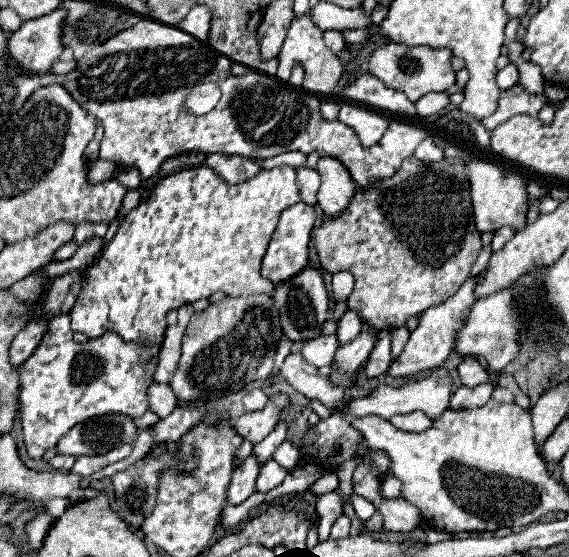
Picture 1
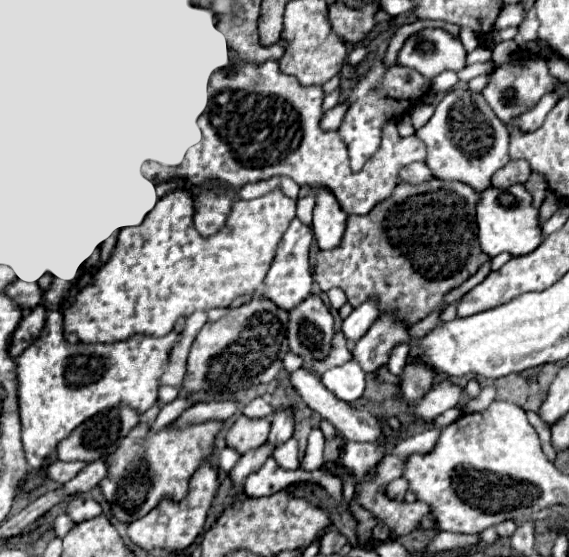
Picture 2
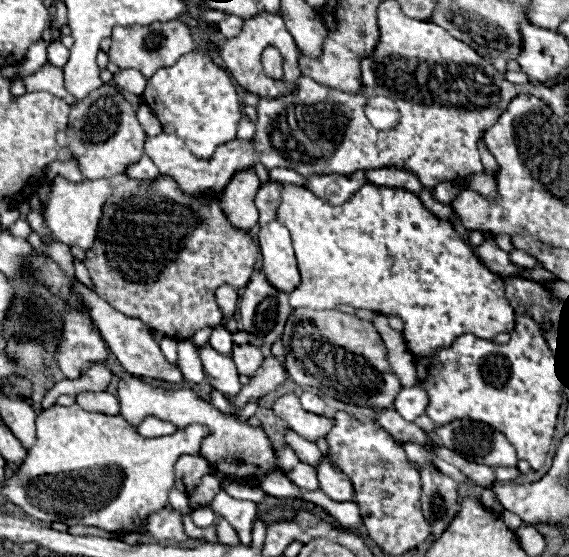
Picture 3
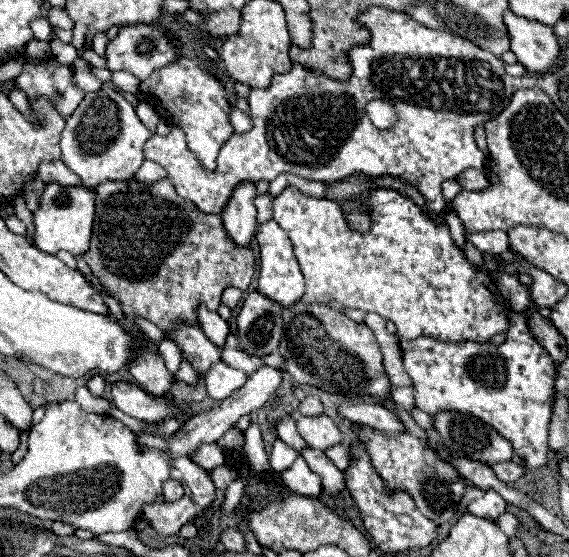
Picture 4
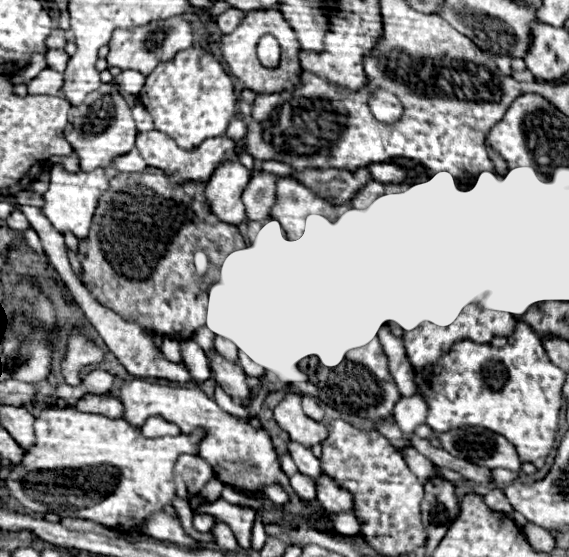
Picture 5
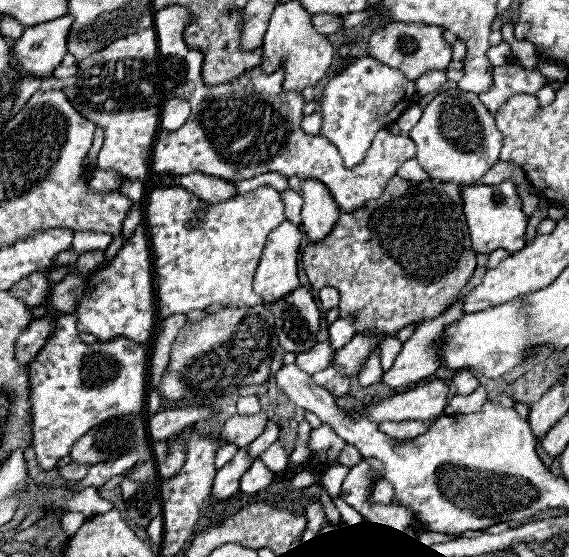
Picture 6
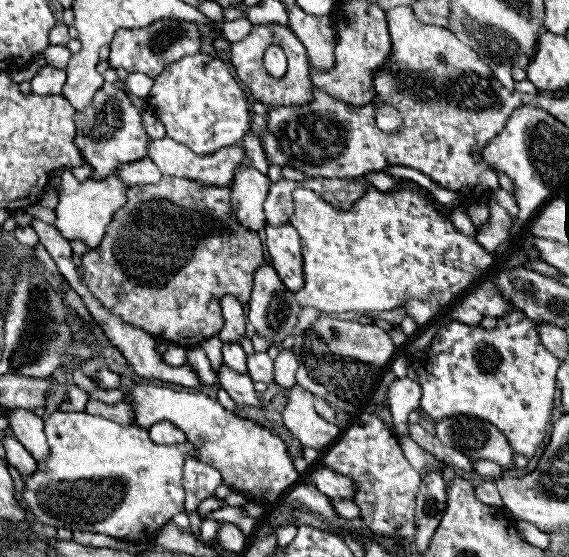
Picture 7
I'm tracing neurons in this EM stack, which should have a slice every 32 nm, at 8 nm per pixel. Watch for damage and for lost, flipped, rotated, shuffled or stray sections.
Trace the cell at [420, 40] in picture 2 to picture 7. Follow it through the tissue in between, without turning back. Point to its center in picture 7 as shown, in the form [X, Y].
[150, 50]

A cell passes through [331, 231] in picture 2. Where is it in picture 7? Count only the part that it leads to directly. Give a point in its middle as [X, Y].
[251, 185]

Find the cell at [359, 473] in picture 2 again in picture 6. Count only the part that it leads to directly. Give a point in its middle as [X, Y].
[348, 458]

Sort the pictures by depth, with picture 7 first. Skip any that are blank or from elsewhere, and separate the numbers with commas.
7, 5, 3, 1, 6, 4, 2

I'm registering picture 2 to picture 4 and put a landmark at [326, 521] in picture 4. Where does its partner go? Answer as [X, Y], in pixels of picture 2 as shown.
[242, 521]

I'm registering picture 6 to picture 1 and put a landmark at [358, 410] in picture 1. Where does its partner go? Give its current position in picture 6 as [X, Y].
[348, 418]

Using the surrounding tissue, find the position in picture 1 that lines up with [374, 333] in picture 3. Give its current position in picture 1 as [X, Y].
[189, 325]

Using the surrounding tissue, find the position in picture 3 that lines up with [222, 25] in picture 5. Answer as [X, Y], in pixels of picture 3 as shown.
[225, 32]

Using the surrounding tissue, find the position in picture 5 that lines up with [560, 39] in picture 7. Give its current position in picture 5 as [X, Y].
[560, 31]

